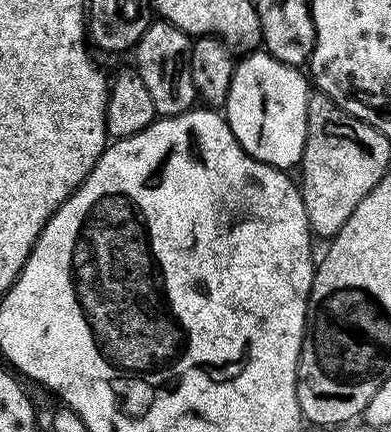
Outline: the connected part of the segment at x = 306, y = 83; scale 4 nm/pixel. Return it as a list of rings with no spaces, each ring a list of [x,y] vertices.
[[[252,51],[243,62],[237,64],[232,82],[230,95],[222,107],[230,131],[236,136],[236,142],[251,155],[255,161],[261,161],[281,171],[299,166],[304,154],[306,143],[306,111],[310,96],[310,81],[299,68],[280,62],[265,51]]]

